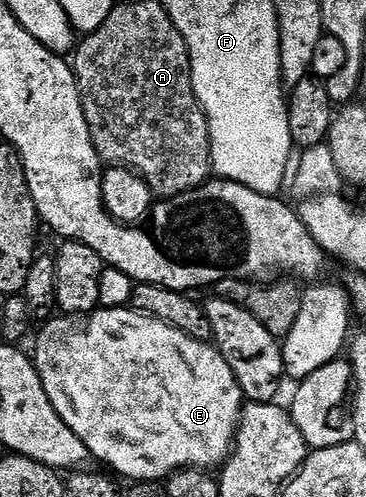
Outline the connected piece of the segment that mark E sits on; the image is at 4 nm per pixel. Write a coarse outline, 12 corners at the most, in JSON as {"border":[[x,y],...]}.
{"border":[[128,306],[31,350],[59,417],[129,481],[220,468],[231,365]]}

